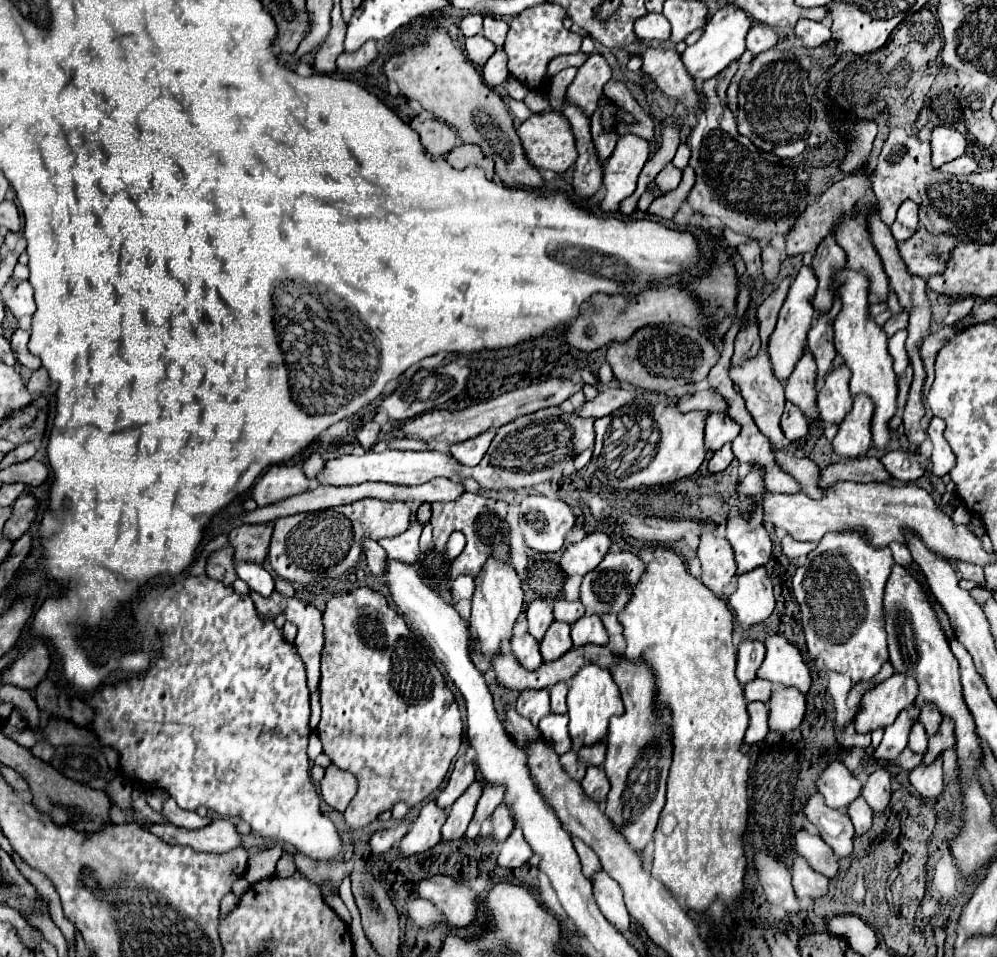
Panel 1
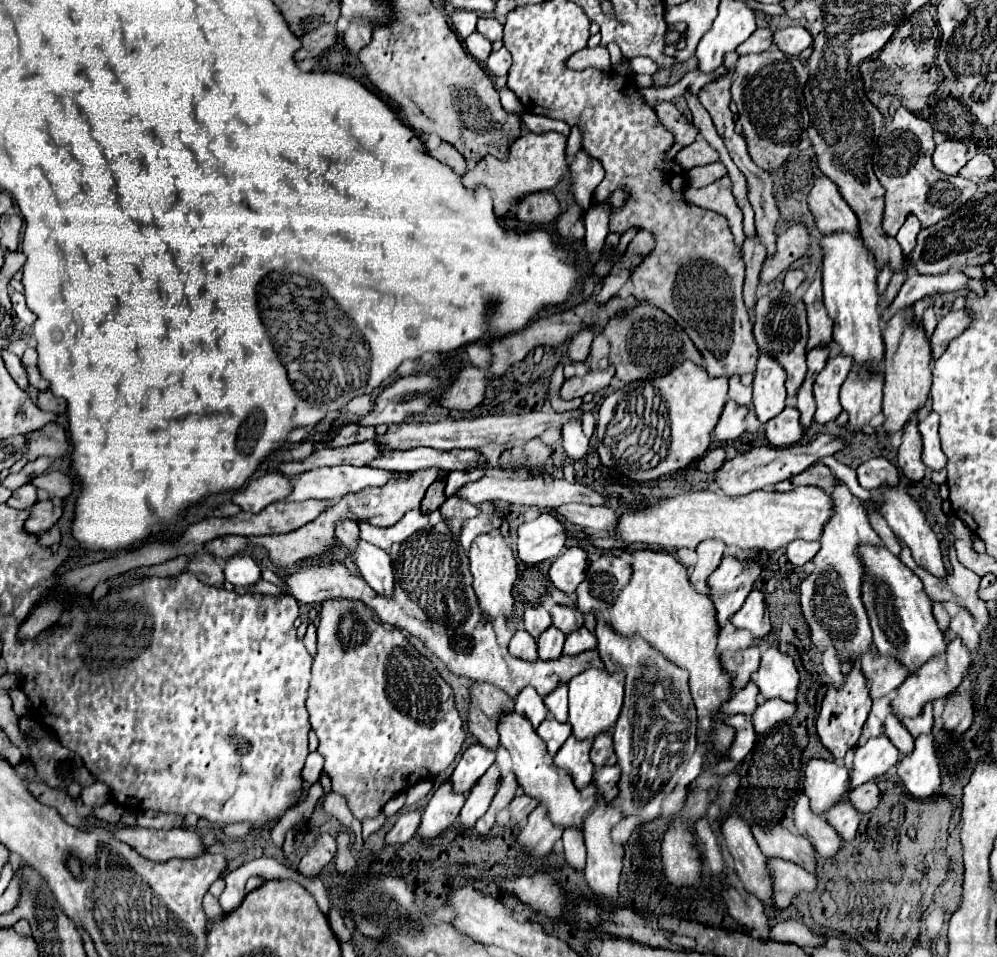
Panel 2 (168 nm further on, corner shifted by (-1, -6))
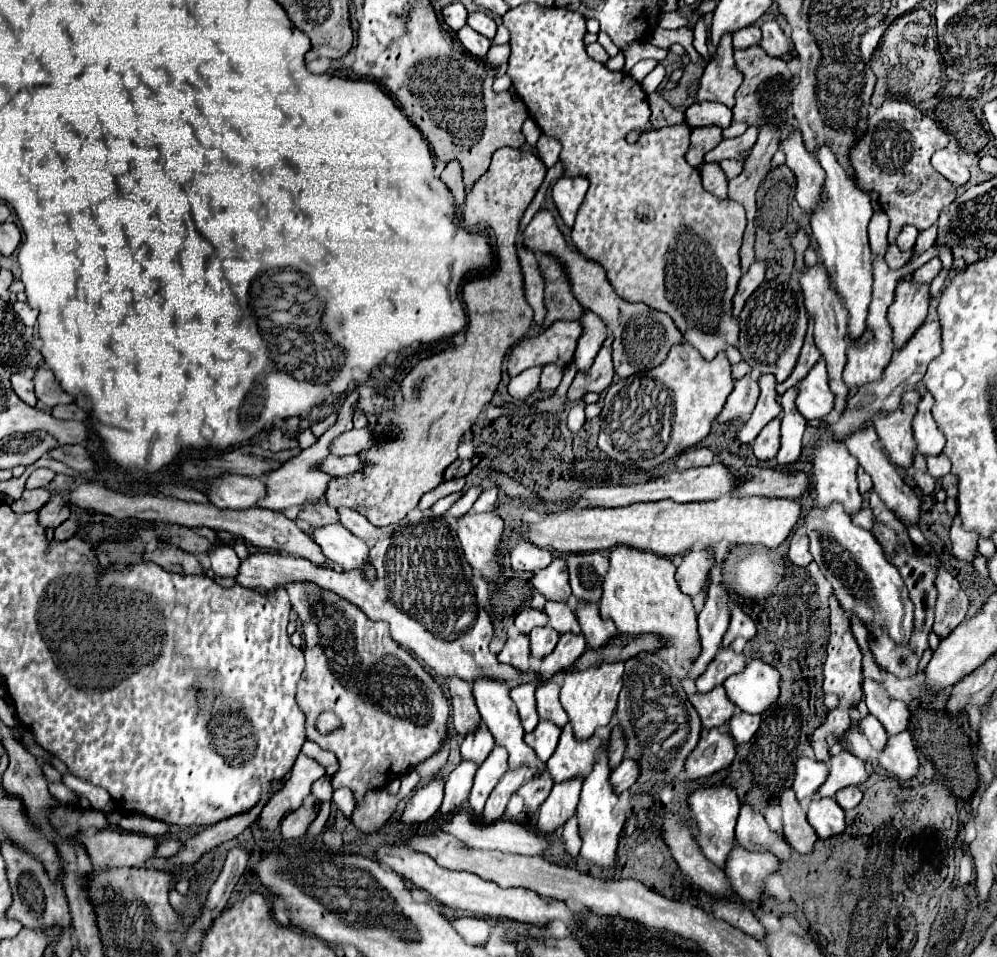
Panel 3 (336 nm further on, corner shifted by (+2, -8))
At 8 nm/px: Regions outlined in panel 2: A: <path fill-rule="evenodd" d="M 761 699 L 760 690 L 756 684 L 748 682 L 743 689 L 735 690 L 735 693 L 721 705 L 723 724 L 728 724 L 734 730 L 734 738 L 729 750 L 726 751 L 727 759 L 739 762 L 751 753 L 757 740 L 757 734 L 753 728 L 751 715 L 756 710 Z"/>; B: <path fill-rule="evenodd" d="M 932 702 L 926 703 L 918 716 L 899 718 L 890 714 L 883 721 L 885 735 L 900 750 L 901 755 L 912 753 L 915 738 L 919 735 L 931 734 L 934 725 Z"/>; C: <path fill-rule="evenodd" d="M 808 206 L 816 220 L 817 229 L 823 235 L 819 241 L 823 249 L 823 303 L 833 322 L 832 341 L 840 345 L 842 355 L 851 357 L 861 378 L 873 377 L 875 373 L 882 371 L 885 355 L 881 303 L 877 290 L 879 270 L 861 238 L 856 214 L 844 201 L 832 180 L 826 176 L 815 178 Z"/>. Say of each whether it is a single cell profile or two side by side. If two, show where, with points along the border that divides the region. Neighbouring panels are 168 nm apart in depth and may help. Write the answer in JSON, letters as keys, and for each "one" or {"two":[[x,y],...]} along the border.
{"A":{"two":[[723,716],[739,713],[750,716]]},"B":{"two":[[901,718],[900,722],[914,738]]},"C":{"two":[[823,236],[834,232],[847,231],[860,238]]}}

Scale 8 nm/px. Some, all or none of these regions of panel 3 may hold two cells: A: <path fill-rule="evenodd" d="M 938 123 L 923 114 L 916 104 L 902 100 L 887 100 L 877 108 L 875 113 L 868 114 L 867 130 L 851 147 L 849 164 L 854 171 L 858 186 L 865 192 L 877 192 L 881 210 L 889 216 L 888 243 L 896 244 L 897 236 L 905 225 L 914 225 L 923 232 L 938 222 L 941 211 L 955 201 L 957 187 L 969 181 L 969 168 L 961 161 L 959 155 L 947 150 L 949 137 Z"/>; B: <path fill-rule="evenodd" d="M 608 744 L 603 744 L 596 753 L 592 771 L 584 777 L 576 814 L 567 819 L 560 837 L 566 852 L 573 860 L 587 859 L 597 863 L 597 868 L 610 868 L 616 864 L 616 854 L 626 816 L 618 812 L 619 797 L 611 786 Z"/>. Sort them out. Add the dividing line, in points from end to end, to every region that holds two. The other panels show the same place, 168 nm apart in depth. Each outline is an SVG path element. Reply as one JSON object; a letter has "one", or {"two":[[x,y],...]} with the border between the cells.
{"A":{"two":[[946,148],[937,150],[931,156],[929,162],[956,187]]},"B":{"two":[[576,814],[577,830],[581,840],[579,858]]}}

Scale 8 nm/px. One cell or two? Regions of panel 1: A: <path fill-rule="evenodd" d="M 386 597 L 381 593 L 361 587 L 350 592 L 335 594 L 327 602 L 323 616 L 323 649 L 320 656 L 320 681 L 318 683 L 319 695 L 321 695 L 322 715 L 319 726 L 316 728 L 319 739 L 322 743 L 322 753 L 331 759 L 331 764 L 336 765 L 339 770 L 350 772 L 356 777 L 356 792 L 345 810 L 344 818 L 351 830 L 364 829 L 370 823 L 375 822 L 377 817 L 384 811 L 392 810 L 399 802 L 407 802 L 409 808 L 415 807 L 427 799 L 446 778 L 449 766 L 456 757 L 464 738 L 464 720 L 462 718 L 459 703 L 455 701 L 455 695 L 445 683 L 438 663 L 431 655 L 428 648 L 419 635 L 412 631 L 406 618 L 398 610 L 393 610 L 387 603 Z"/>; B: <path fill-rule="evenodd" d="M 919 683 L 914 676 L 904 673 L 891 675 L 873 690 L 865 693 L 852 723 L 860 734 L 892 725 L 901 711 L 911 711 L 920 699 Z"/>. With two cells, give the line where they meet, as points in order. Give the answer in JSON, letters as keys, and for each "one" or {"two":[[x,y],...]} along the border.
{"A":"one","B":"one"}

